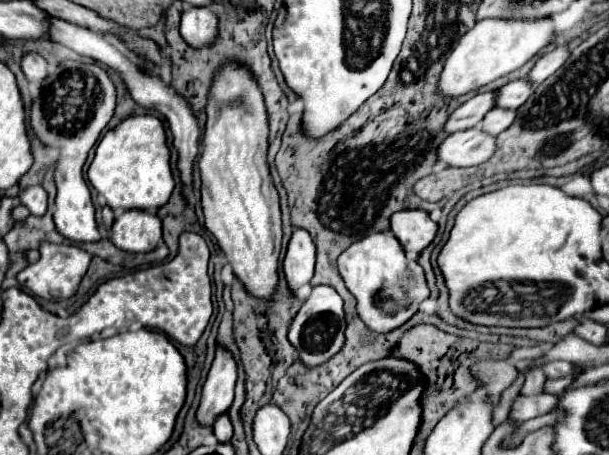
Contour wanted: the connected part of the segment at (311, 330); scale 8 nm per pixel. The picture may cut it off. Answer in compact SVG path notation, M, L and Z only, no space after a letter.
M317 285L313 287L307 301L297 311L291 329L289 341L295 345L299 357L305 365L321 365L331 359L343 347L343 331L345 331L345 315L343 315L343 299L333 287Z

